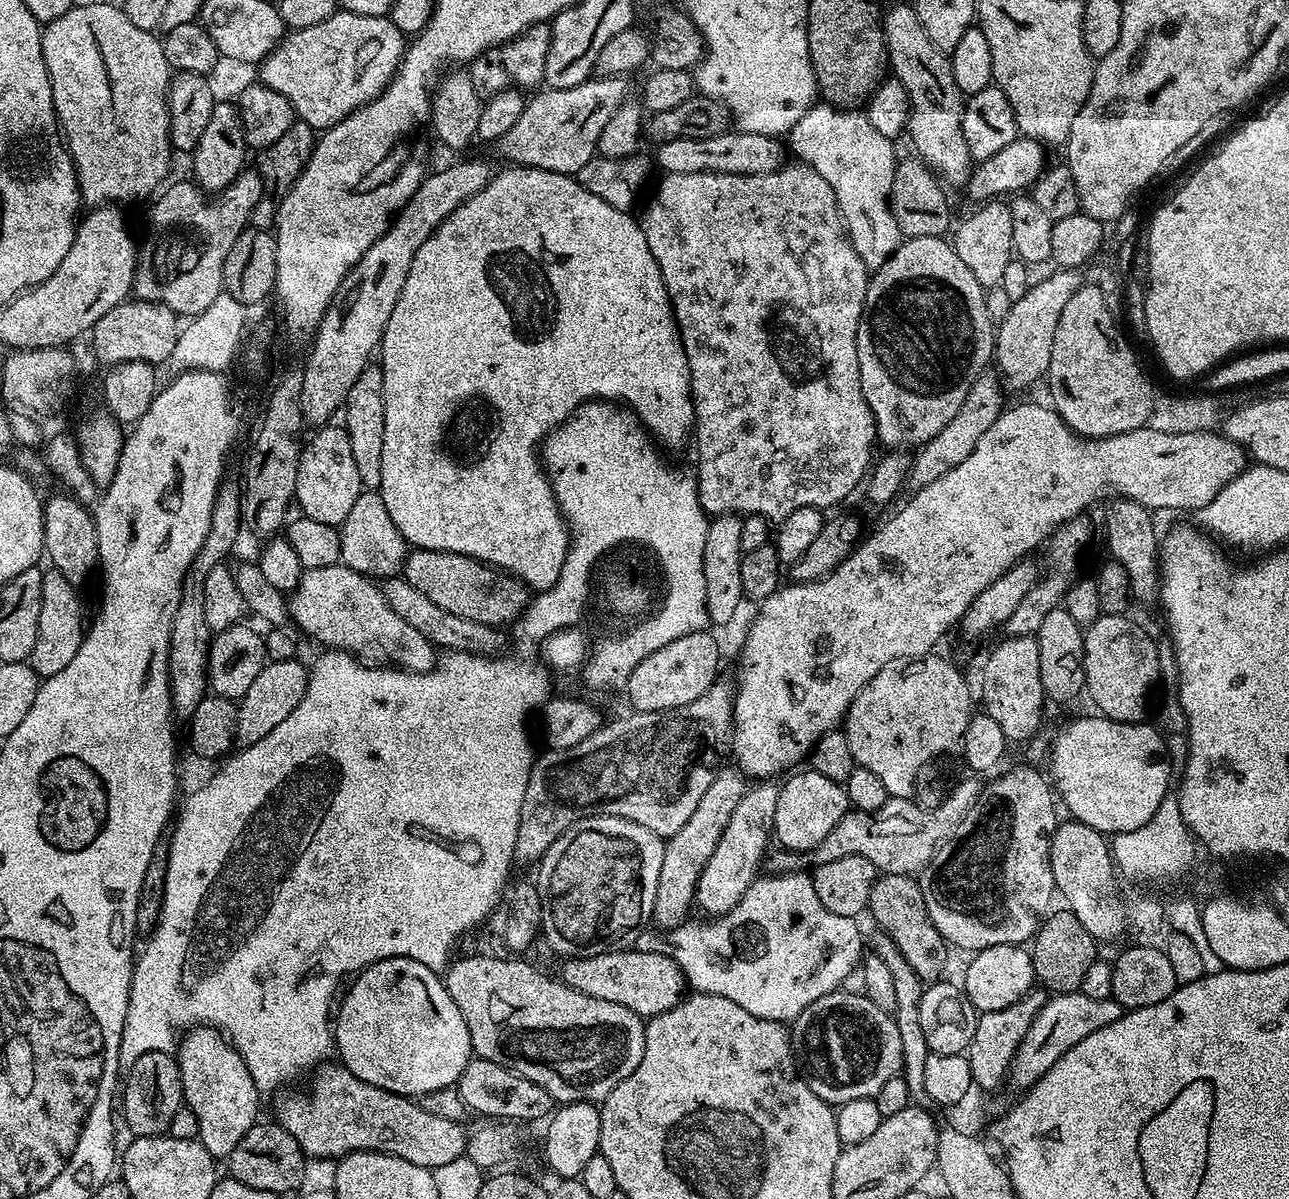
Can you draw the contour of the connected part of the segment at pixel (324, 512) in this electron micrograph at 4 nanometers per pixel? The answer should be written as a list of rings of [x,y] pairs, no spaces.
[[[324,426],[312,436],[312,441],[305,443],[300,450],[300,461],[298,462],[298,474],[296,475],[296,495],[295,503],[300,503],[300,512],[303,515],[314,518],[314,522],[326,522],[337,526],[343,524],[346,514],[350,514],[350,509],[354,507],[354,502],[358,502],[362,491],[358,466],[354,462],[354,454],[350,450],[350,438],[343,427]]]

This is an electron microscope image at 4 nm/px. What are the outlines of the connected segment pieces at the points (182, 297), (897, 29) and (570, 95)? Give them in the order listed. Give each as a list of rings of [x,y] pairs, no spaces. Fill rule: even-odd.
[[[255,170],[241,171],[234,183],[226,186],[223,192],[212,199],[206,198],[205,193],[191,183],[188,184],[172,184],[159,193],[160,201],[152,208],[152,217],[148,220],[148,237],[144,240],[145,246],[148,247],[149,261],[144,258],[137,259],[134,281],[135,299],[158,298],[159,303],[174,310],[181,318],[191,318],[202,314],[214,302],[214,298],[218,298],[218,294],[225,291],[223,264],[235,240],[249,227],[252,211],[266,195],[264,180]]]
[[[911,3],[894,5],[882,16],[882,27],[891,75],[906,86],[910,109],[906,132],[912,135],[912,144],[917,152],[915,155],[935,173],[941,185],[967,185],[974,161],[960,129],[966,100],[954,82],[951,59],[940,52],[934,42],[930,42]]]
[[[597,77],[596,80],[588,80],[576,86],[570,86],[564,90],[548,90],[537,93],[525,103],[523,113],[511,125],[514,132],[508,138],[508,152],[510,160],[522,165],[544,169],[547,172],[575,175],[597,151],[597,142],[615,112],[625,102],[626,80],[623,77]]]

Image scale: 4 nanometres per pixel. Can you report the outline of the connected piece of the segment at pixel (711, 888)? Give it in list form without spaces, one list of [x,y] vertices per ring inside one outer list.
[[[760,782],[752,786],[756,788],[749,787],[745,791],[742,802],[738,802],[714,854],[710,856],[710,862],[700,875],[699,886],[696,888],[696,904],[712,912],[708,914],[728,912],[756,883],[756,871],[765,863],[766,853],[770,848],[768,836],[770,840],[776,823],[780,788],[774,785],[772,782]]]

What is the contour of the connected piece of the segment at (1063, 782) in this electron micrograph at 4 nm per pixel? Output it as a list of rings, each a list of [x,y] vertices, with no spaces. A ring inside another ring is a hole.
[[[1099,714],[1084,716],[1073,724],[1068,724],[1056,736],[1052,744],[1052,776],[1059,799],[1069,808],[1071,815],[1086,826],[1097,828],[1105,834],[1138,830],[1154,818],[1160,804],[1169,795],[1168,779],[1172,772],[1164,757],[1164,740],[1148,725],[1119,724],[1106,720]]]

